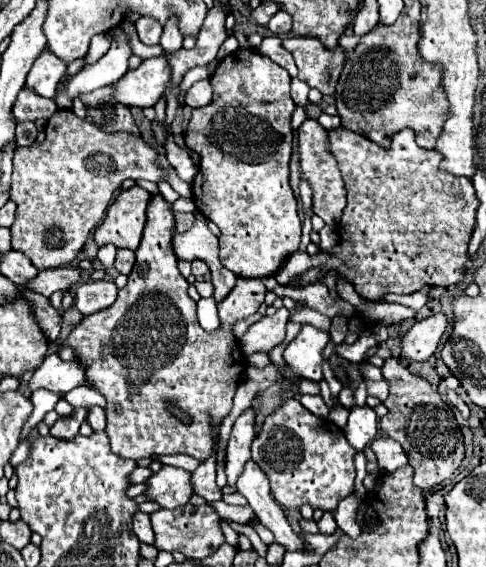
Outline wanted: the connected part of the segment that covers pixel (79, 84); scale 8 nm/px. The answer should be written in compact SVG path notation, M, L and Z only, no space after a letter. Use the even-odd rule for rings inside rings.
M116 26L110 30L112 46L110 50L92 66L82 68L66 86L66 92L56 94L58 108L72 108L72 100L78 94L116 84L126 72L128 72L128 58L132 56L132 48L128 44L128 34L122 26Z

